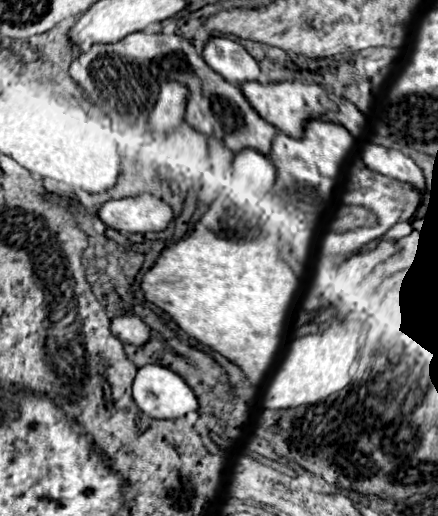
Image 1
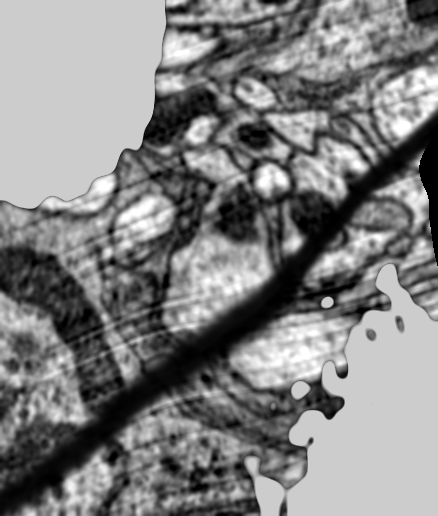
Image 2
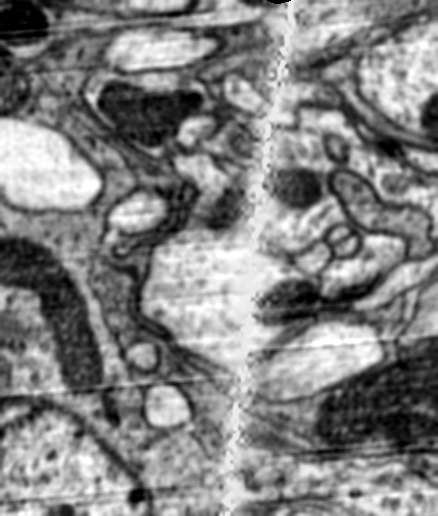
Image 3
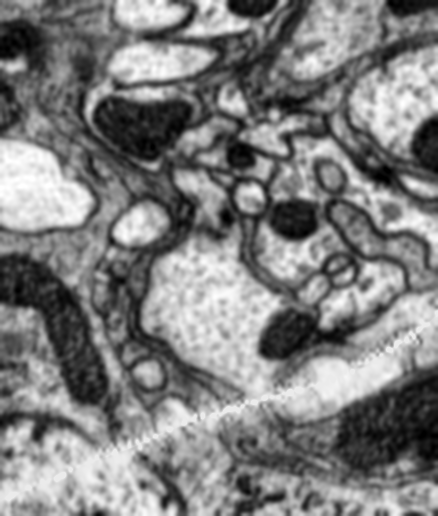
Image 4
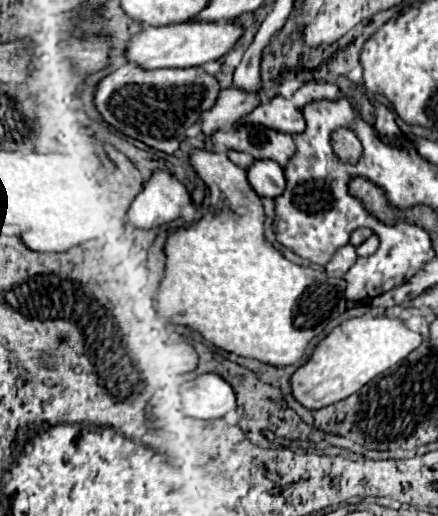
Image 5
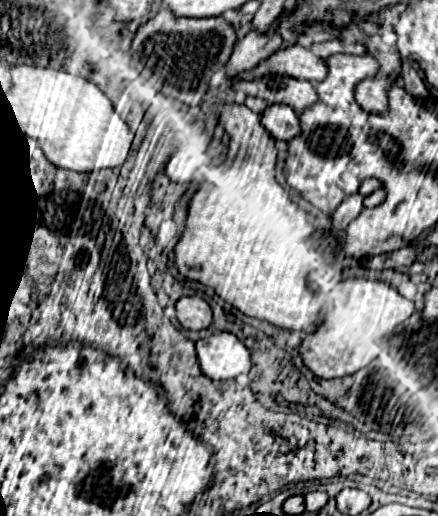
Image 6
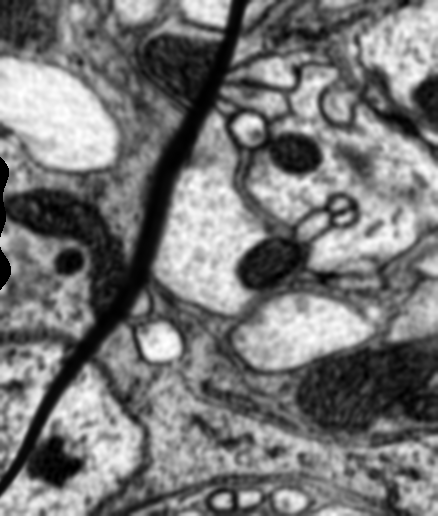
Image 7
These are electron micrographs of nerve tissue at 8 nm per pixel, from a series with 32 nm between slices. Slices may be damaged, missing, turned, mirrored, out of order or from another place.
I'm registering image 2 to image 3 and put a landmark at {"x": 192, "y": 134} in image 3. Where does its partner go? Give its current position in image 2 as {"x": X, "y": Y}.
{"x": 203, "y": 131}

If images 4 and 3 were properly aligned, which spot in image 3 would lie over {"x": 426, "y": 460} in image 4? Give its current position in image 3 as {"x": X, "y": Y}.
{"x": 400, "y": 443}

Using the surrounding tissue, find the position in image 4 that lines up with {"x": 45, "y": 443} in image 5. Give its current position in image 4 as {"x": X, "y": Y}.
{"x": 6, "y": 430}

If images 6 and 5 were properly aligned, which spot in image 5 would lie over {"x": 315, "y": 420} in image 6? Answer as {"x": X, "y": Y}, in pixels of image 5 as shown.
{"x": 307, "y": 453}

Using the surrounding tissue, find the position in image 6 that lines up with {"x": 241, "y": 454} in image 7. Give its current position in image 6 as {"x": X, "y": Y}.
{"x": 307, "y": 459}

